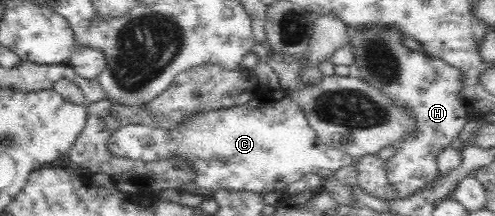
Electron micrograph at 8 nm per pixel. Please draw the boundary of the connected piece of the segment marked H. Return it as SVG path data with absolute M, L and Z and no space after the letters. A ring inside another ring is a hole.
M371 22L351 27L347 41L357 77L405 110L412 119L412 126L394 147L395 153L385 160L386 178L396 200L407 199L440 178L437 157L451 148L469 120L467 105L461 97L465 72L425 52L412 50L403 42L405 38L395 26Z

